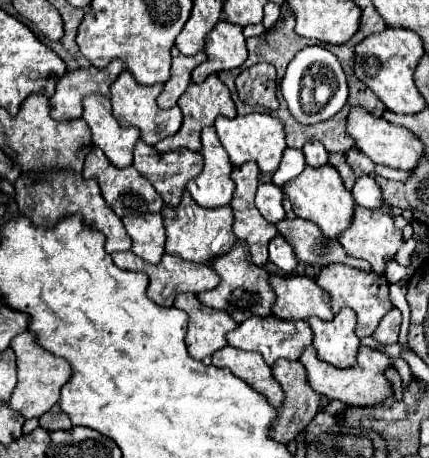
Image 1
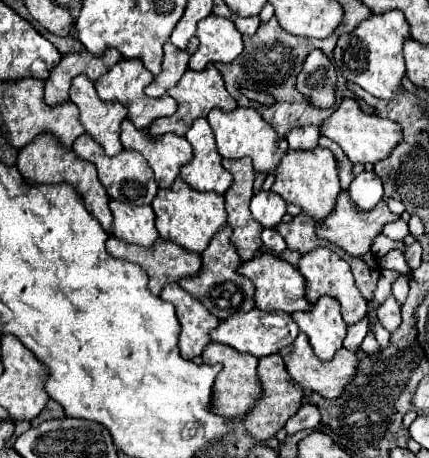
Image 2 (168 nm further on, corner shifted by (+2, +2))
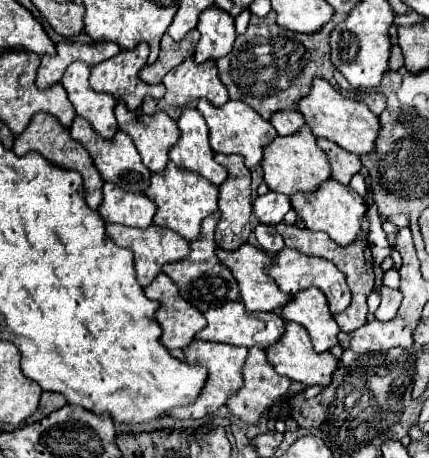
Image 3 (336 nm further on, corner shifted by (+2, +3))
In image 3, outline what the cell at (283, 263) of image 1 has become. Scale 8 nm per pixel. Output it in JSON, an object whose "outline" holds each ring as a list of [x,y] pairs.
{"outline":[[[257,224],[255,226],[255,236],[257,242],[261,244],[261,248],[269,254],[277,254],[285,244],[281,234],[275,230],[275,226],[267,226],[267,224]]]}

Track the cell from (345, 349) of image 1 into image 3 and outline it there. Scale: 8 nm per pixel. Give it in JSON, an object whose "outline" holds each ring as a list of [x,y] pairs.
{"outline":[[[317,288],[299,290],[283,308],[283,320],[297,322],[307,328],[315,352],[325,352],[337,344],[339,326],[333,322],[325,294]]]}

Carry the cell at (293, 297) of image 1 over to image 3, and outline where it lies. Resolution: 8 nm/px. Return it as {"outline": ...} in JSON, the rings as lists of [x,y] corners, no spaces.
{"outline":[[[245,244],[233,252],[217,248],[217,256],[219,260],[233,272],[237,284],[239,284],[239,294],[241,294],[241,302],[249,312],[271,312],[279,306],[283,306],[283,302],[289,302],[287,294],[281,294],[281,290],[277,288],[277,284],[265,274],[265,268],[273,262],[273,258],[269,254],[265,254],[263,250]]]}

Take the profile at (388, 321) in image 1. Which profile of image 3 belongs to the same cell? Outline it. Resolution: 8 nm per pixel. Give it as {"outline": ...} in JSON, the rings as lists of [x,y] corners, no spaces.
{"outline":[[[381,286],[379,288],[379,296],[381,296],[381,304],[379,308],[375,310],[375,320],[381,320],[381,322],[387,322],[391,320],[399,306],[401,306],[401,292],[395,290],[395,288],[387,288],[387,286]]]}

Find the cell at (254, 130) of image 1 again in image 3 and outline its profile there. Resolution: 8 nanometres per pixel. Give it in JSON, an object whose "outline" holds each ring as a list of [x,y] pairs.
{"outline":[[[201,98],[197,104],[197,110],[203,114],[203,118],[209,126],[209,144],[211,144],[213,152],[239,154],[245,158],[247,168],[255,168],[261,162],[263,148],[267,146],[267,142],[271,142],[277,136],[271,122],[263,120],[251,106],[245,106],[245,102],[229,100],[225,106],[217,108],[211,102],[207,102],[205,98]]]}

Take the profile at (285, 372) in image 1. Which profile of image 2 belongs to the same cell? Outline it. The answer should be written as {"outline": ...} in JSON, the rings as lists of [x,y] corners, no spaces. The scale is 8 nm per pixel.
{"outline":[[[267,355],[265,359],[259,359],[257,371],[259,371],[259,379],[263,385],[263,397],[243,417],[243,425],[255,439],[267,441],[267,439],[275,437],[277,431],[281,431],[285,427],[287,419],[293,417],[297,413],[297,409],[303,405],[303,389],[291,379],[291,375],[287,375],[287,369],[285,369],[281,355]]]}

